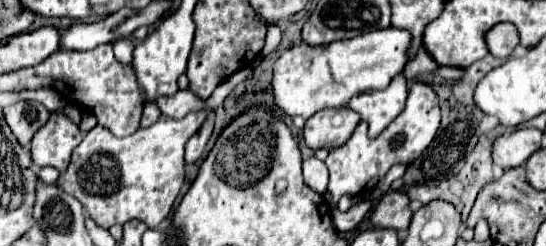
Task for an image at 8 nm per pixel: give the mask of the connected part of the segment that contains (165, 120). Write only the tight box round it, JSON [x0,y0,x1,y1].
[56,109,208,229]

